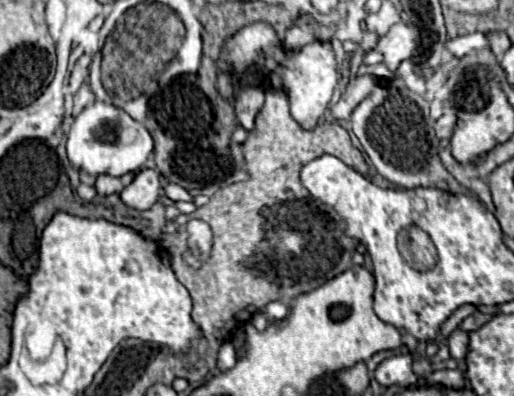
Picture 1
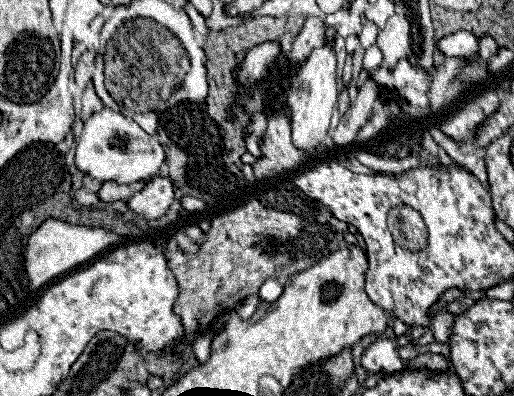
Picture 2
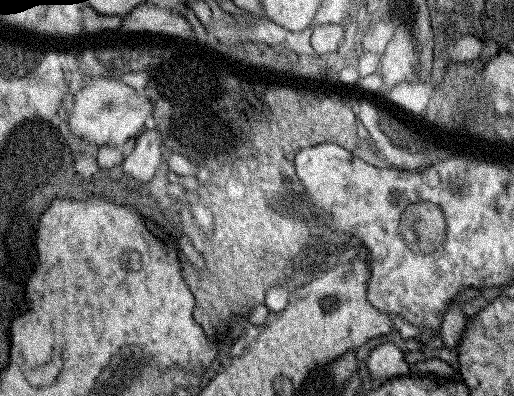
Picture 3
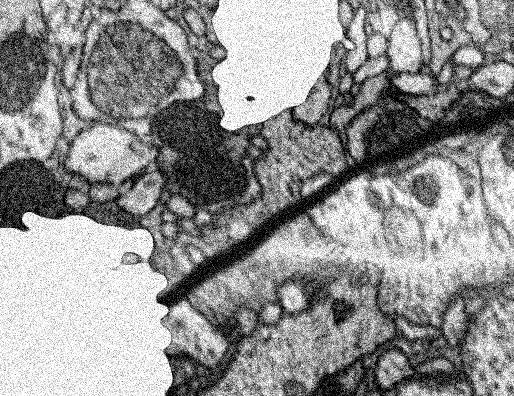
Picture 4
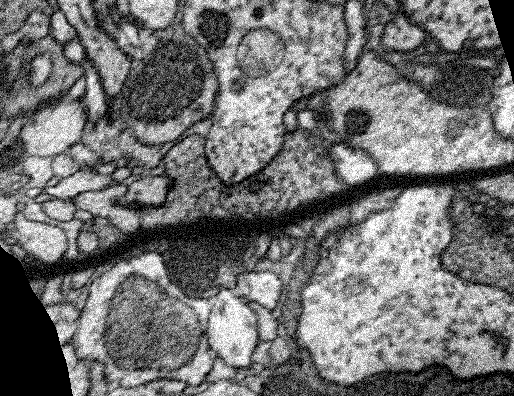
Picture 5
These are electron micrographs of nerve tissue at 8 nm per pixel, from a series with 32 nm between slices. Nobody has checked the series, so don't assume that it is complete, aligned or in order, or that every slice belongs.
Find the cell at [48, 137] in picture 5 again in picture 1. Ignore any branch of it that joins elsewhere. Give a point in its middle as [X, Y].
[398, 46]

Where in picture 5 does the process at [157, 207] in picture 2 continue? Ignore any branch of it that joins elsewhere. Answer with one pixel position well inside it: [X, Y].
[264, 287]

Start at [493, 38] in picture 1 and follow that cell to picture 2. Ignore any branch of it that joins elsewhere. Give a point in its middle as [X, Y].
[487, 47]

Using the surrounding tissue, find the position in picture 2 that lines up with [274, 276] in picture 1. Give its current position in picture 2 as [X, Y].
[272, 255]

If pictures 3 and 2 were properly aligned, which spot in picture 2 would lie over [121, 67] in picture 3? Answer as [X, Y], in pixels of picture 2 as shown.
[132, 107]

